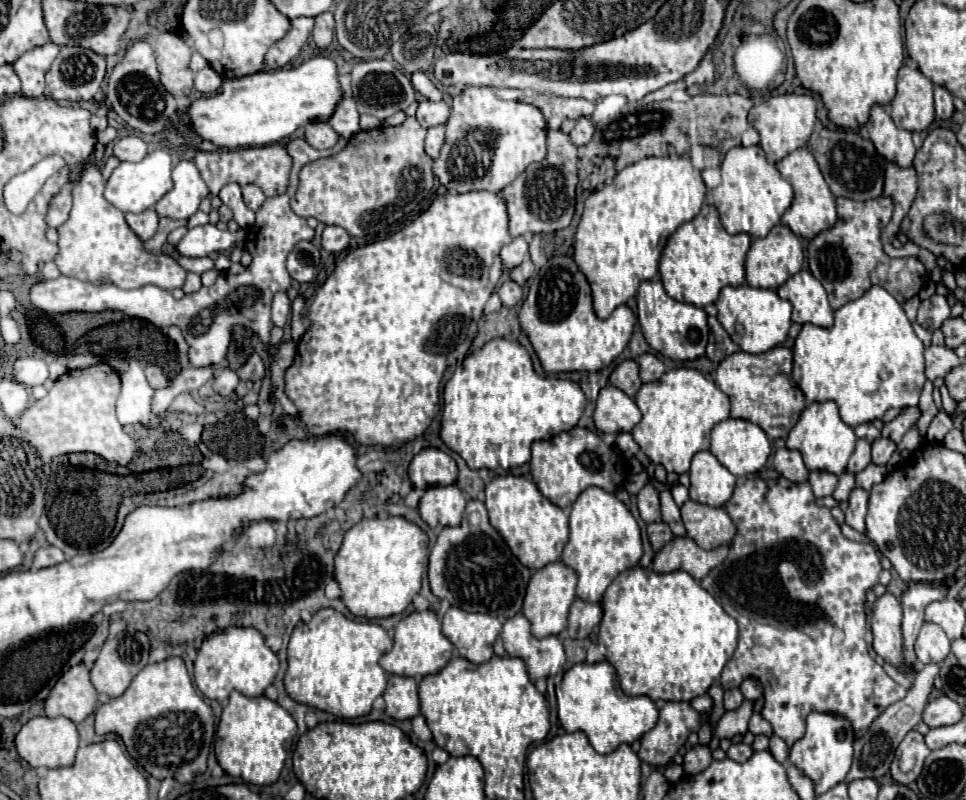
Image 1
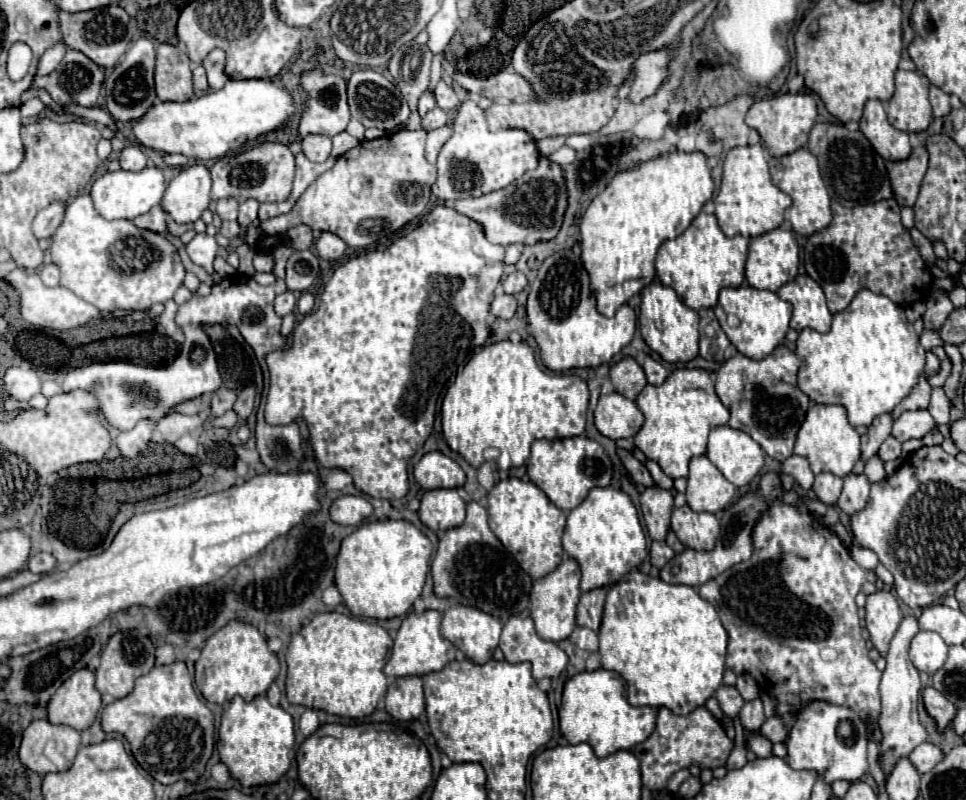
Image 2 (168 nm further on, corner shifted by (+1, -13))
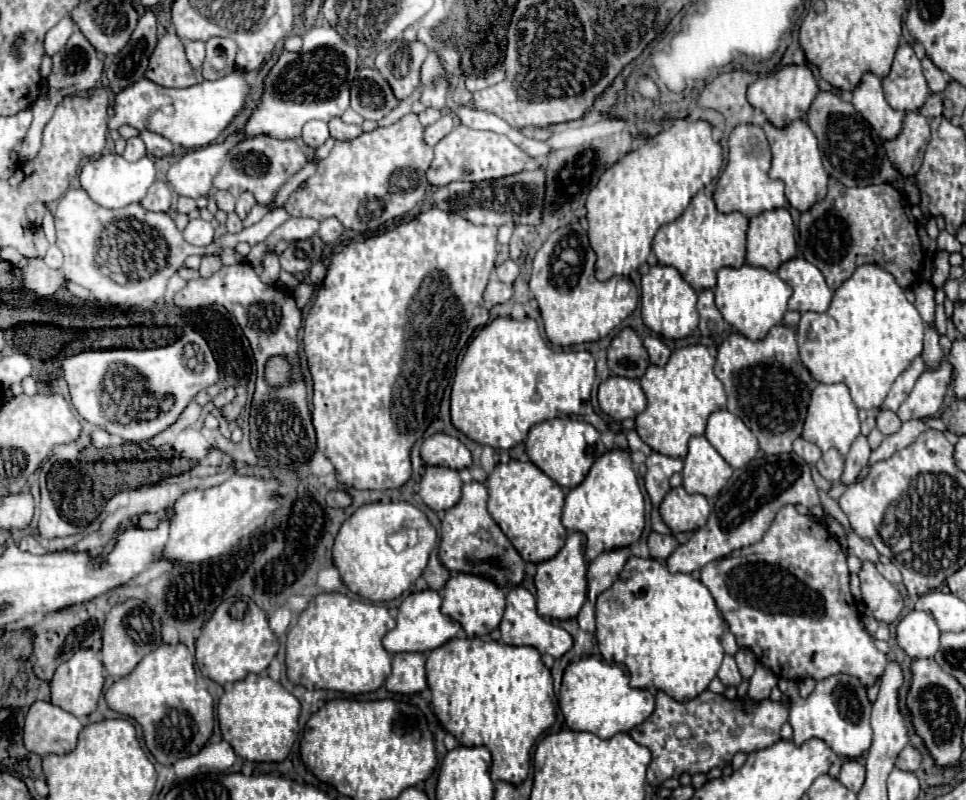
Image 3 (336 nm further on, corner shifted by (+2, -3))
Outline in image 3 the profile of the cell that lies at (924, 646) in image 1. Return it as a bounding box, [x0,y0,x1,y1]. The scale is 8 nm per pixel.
[898,611,940,659]

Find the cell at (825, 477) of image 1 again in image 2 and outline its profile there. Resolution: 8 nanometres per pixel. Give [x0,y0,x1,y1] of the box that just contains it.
[813,473,843,503]

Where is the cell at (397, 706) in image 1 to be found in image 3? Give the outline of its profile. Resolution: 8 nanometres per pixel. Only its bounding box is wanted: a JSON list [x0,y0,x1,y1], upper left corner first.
[386,653,426,695]

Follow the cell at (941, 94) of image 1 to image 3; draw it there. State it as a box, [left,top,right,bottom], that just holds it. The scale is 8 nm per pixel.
[922,57,948,93]

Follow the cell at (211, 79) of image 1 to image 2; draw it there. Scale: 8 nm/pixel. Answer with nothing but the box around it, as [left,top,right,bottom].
[193,65,209,91]

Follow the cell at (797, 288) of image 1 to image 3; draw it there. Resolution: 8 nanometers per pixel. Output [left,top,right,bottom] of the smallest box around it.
[778,259,832,313]

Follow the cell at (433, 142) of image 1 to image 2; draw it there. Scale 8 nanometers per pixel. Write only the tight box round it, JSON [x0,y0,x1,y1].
[425,127,451,163]

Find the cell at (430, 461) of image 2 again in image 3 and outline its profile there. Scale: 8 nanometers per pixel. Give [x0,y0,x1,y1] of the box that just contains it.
[420,433,472,469]

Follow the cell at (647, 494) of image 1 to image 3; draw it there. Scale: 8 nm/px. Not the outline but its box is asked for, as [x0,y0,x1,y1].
[644,453,682,535]

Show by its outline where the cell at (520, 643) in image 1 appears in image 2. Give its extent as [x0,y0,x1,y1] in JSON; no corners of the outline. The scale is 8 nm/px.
[499,617,567,681]

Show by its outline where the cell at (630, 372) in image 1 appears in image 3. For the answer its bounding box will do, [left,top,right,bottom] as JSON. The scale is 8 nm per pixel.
[608,329,648,381]

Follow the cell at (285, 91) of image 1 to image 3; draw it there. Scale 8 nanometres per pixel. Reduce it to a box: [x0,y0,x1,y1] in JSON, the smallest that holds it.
[108,71,250,149]

